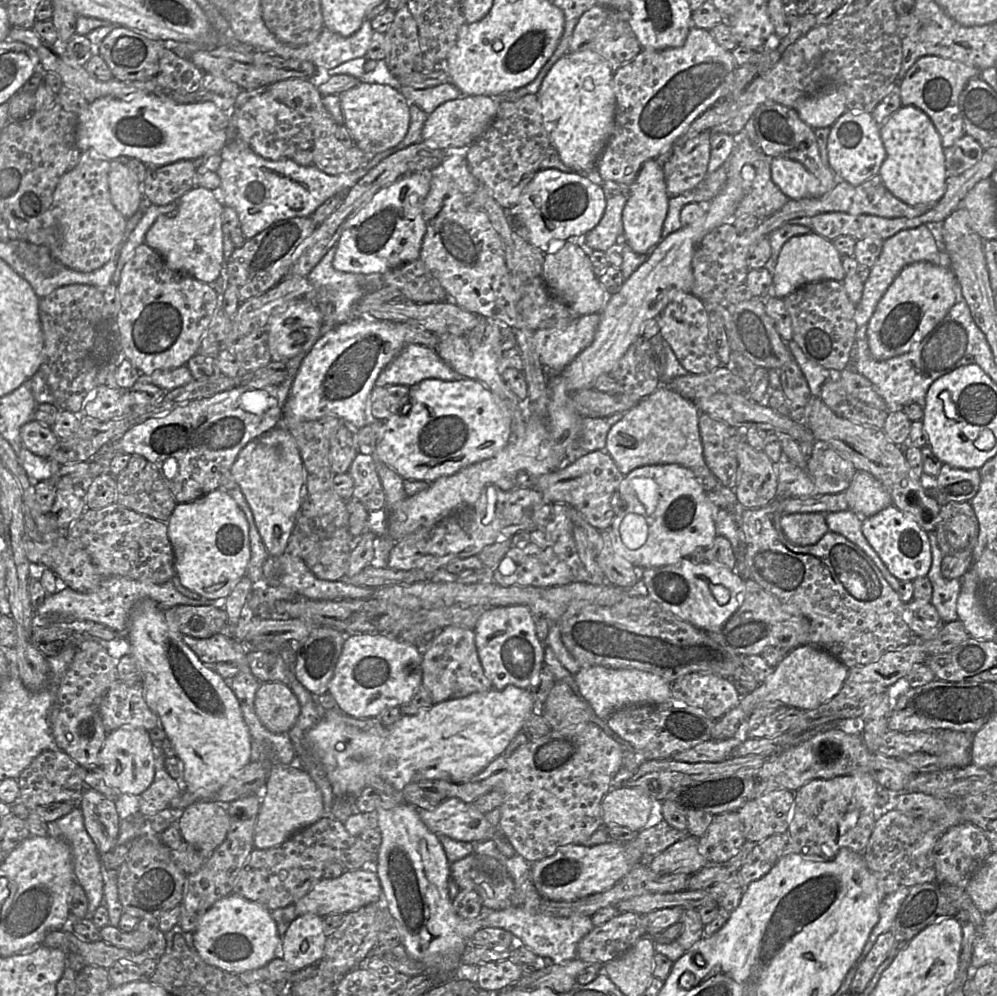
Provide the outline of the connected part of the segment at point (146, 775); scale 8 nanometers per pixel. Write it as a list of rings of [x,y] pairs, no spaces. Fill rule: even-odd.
[[[118,728],[107,733],[105,742],[98,754],[99,767],[104,773],[104,780],[120,795],[140,795],[153,782],[155,775],[154,748],[149,737],[149,732],[141,728]]]

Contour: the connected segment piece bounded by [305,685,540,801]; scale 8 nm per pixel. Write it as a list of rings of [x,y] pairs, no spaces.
[[[507,685],[503,690],[490,688],[462,698],[437,703],[412,716],[401,716],[390,726],[374,727],[362,731],[347,724],[337,706],[326,710],[319,722],[305,735],[305,747],[314,754],[327,776],[335,797],[351,797],[353,801],[370,781],[383,780],[401,791],[413,782],[449,779],[460,781],[482,771],[496,757],[502,755],[522,726],[526,716],[537,712],[538,704],[531,689]]]

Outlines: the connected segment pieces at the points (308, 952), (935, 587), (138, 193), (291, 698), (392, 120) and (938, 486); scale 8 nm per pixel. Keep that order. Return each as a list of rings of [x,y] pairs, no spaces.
[[[308,913],[296,917],[287,929],[277,956],[281,956],[294,969],[304,969],[318,962],[324,954],[327,936],[323,917]]]
[[[934,531],[926,532],[931,553],[931,565],[927,577],[932,585],[930,603],[935,607],[942,622],[958,619],[956,602],[960,591],[960,579],[946,579],[942,576],[940,566],[942,554],[937,545]]]
[[[110,160],[108,174],[111,200],[115,208],[126,218],[133,216],[143,197],[142,184],[133,172],[119,160]]]
[[[263,682],[259,685],[254,707],[262,725],[275,734],[287,733],[300,713],[298,699],[292,690],[276,682]]]
[[[360,82],[339,96],[344,124],[353,136],[355,145],[369,156],[395,147],[406,136],[410,124],[409,103],[395,88],[385,84]]]
[[[943,464],[936,477],[928,480],[922,476],[920,483],[939,506],[950,502],[969,502],[979,489],[980,472],[979,469],[961,469]]]

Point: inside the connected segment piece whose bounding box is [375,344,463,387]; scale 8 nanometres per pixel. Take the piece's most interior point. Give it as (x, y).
(414, 363)

